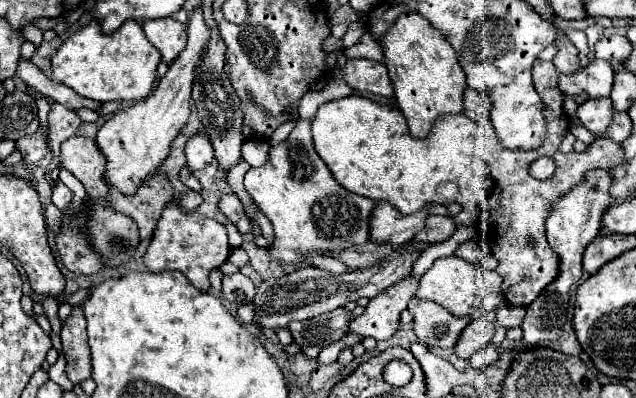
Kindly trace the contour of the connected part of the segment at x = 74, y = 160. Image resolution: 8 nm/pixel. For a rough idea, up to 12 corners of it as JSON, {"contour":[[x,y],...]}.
{"contour":[[72,135],[60,161],[90,199],[104,199],[106,159],[94,139]]}

